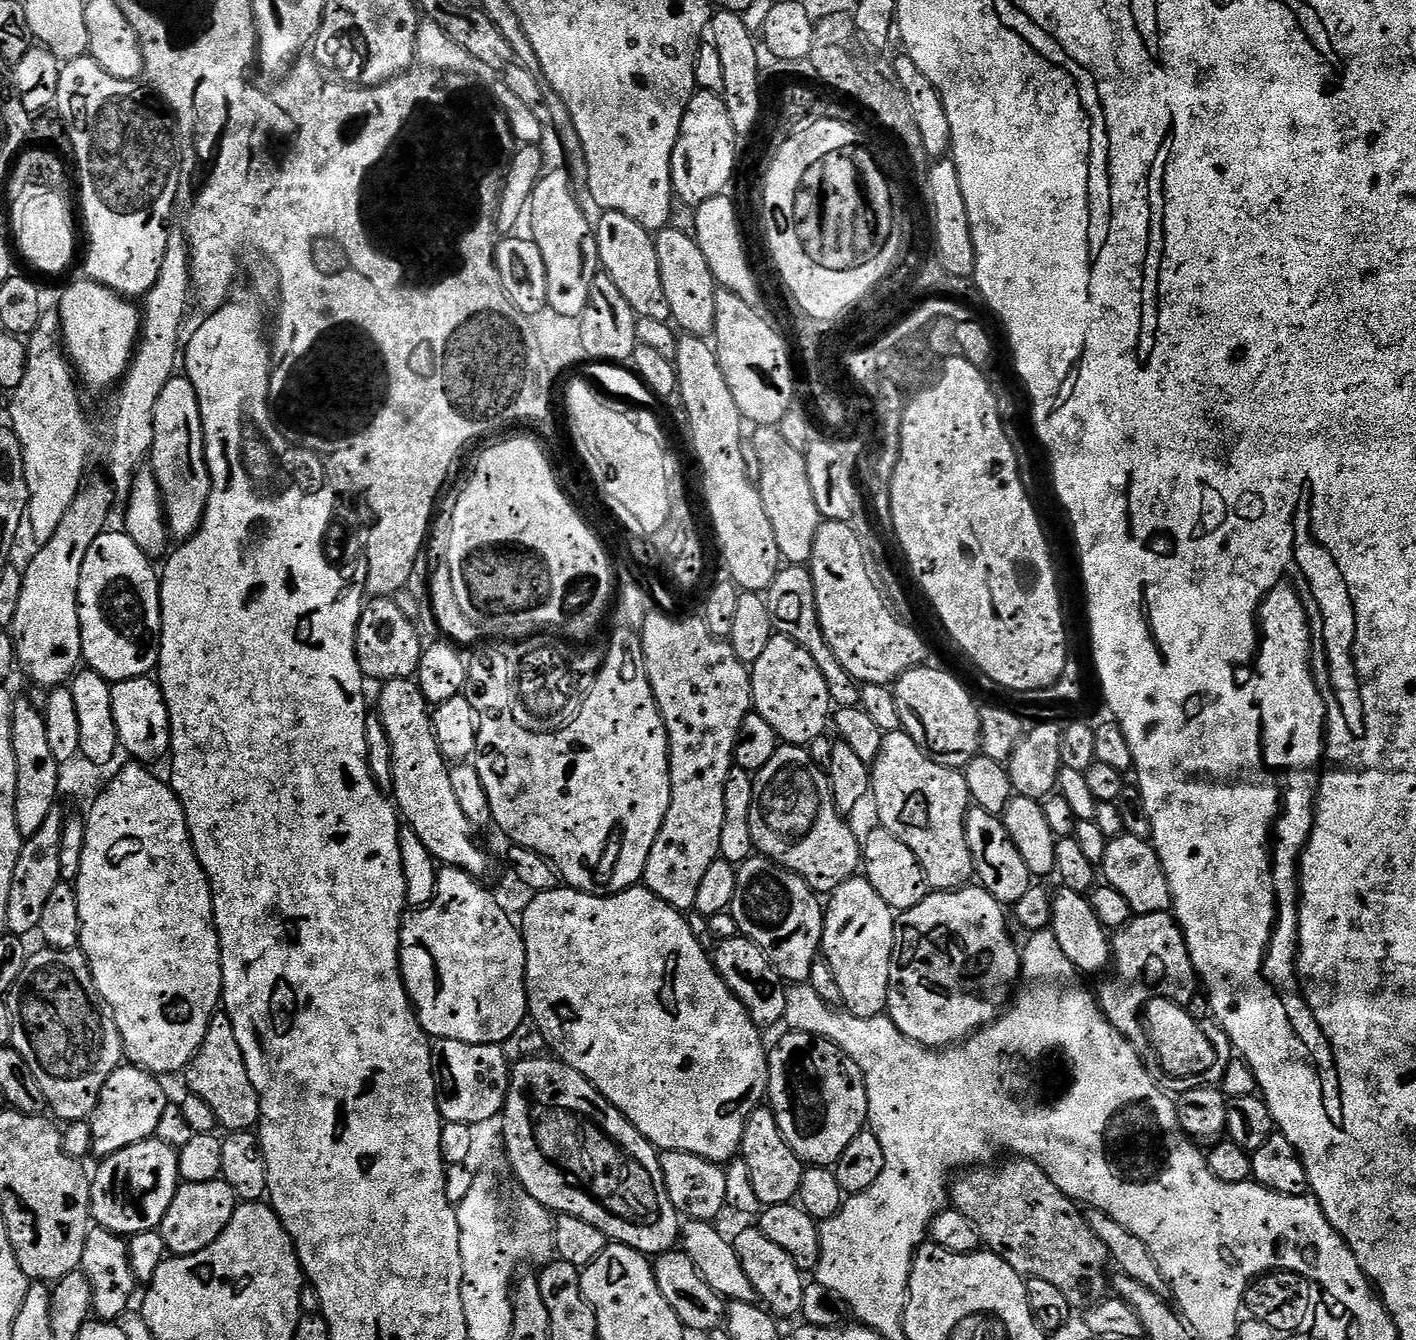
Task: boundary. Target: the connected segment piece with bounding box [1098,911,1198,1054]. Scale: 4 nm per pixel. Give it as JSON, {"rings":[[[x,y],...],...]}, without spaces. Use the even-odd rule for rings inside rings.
{"rings":[[[1171,911],[1145,916],[1133,915],[1122,928],[1115,929],[1112,941],[1112,977],[1098,988],[1100,1009],[1125,1038],[1144,1054],[1149,1051],[1149,1036],[1142,1013],[1149,1000],[1164,997],[1180,1005],[1187,1005],[1187,1000],[1198,992],[1196,967],[1190,958],[1188,943],[1184,932],[1176,922]]]}

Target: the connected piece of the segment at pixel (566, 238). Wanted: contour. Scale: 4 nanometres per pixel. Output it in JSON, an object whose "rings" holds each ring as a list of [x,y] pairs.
{"rings":[[[563,167],[551,171],[545,171],[535,186],[534,194],[528,211],[528,223],[530,222],[530,236],[542,250],[542,262],[546,262],[546,296],[548,308],[556,311],[560,316],[572,316],[578,318],[586,310],[586,302],[590,298],[590,286],[594,278],[602,269],[600,267],[600,255],[598,254],[598,242],[595,229],[584,214],[575,194],[571,188],[574,182],[571,173]]]}

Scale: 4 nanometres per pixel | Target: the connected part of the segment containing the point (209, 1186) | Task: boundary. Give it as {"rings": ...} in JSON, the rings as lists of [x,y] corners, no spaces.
{"rings":[[[222,1178],[214,1182],[181,1183],[180,1189],[174,1194],[174,1202],[170,1202],[170,1210],[166,1210],[166,1218],[162,1218],[158,1229],[169,1253],[189,1256],[198,1254],[198,1250],[206,1250],[206,1246],[210,1246],[210,1242],[214,1242],[214,1238],[226,1230],[237,1203],[236,1191]]]}

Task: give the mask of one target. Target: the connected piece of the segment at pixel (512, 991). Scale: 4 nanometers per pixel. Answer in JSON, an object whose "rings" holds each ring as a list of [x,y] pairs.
{"rings":[[[444,866],[438,874],[438,886],[434,898],[425,908],[409,911],[405,915],[400,927],[400,973],[404,979],[404,985],[408,996],[412,1000],[412,1006],[416,1009],[416,1016],[420,1019],[421,1026],[429,1037],[437,1040],[457,1040],[458,1042],[470,1042],[471,1044],[499,1044],[503,1046],[510,1034],[518,1029],[518,1026],[529,1019],[528,1010],[528,981],[526,980],[526,946],[524,945],[523,931],[514,921],[508,917],[508,912],[492,897],[488,888],[483,888],[481,881],[469,872],[460,868]]]}

